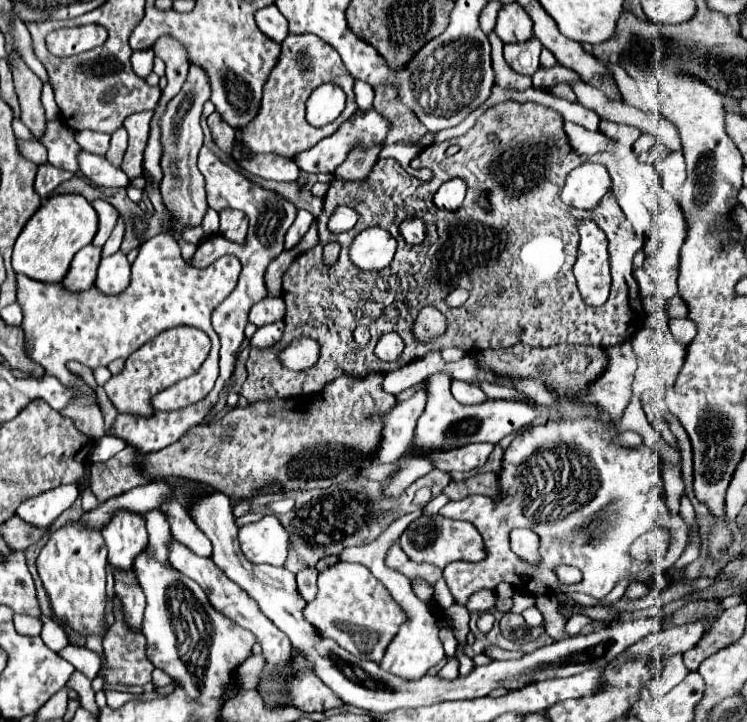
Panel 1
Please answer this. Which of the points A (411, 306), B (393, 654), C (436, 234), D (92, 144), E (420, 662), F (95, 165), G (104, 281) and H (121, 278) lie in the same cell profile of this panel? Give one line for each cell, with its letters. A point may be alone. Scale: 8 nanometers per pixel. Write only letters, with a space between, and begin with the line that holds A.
A C
B E
D
F
G H

